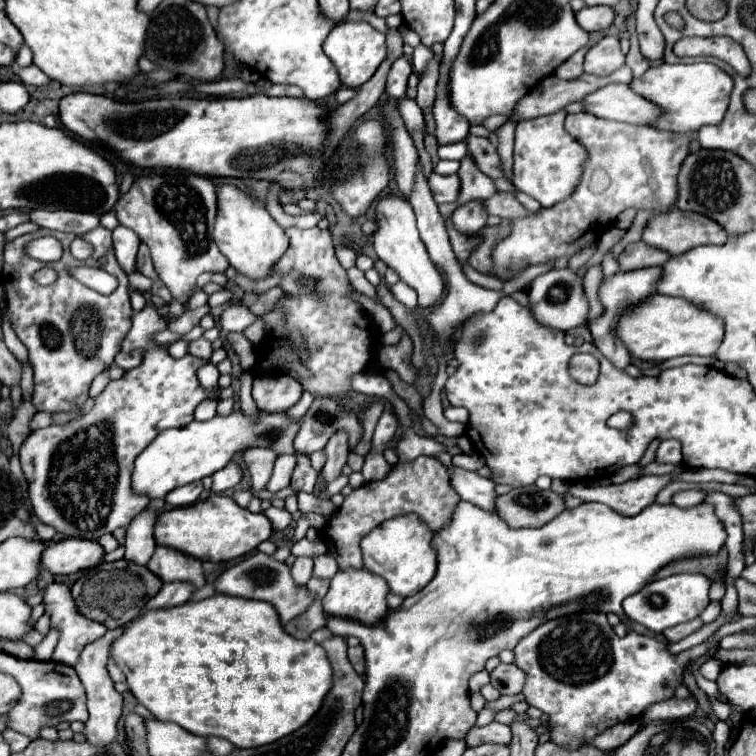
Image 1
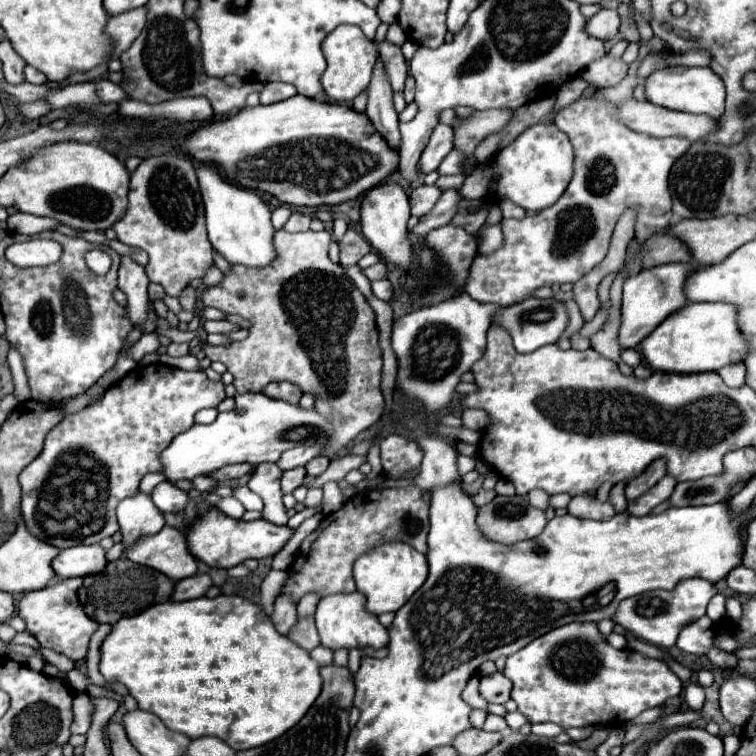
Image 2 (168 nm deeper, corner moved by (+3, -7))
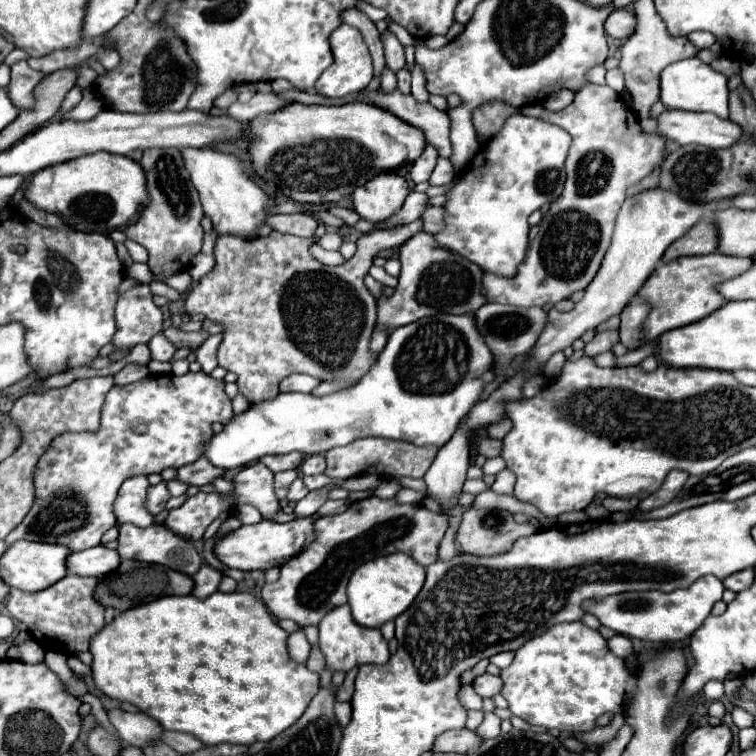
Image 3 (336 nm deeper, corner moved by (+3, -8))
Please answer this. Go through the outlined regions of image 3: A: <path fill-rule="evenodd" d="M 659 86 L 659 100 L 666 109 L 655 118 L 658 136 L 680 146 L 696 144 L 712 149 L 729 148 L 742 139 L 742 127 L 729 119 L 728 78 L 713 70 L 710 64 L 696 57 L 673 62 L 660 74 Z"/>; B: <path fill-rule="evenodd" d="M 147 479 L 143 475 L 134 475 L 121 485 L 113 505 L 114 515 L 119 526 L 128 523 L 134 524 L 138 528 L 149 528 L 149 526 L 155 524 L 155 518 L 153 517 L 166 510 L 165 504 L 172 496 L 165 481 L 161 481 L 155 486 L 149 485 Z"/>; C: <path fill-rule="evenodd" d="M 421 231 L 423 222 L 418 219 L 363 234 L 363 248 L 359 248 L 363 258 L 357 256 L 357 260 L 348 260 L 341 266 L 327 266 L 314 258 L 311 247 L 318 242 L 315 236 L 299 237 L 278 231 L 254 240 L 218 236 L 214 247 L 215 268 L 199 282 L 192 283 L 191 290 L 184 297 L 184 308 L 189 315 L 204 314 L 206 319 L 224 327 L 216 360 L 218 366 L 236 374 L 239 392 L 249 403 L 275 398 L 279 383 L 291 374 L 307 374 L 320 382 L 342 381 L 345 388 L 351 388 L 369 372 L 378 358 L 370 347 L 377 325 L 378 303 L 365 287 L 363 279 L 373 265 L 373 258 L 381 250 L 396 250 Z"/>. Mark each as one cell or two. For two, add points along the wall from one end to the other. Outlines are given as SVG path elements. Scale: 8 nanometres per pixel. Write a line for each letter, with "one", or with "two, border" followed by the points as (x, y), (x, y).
A: two, border (666, 109), (711, 111), (720, 117), (728, 118)
B: two, border (150, 485), (147, 488), (145, 503), (148, 511), (153, 516)
C: one

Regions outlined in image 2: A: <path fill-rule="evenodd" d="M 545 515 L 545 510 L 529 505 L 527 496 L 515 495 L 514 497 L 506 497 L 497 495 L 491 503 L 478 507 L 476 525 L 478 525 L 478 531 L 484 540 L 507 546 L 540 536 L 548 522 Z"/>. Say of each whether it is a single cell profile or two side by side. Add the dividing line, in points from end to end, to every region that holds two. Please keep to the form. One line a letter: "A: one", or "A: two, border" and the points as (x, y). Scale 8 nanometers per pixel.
A: one

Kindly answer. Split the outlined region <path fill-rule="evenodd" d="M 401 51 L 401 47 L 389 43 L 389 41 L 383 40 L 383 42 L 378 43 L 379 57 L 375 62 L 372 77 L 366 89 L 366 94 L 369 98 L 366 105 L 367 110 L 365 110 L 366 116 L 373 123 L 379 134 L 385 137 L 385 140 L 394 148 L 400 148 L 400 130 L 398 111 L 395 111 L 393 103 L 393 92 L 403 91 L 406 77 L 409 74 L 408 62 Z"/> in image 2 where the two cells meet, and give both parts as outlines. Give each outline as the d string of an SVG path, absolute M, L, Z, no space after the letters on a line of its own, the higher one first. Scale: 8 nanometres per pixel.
M383 40L383 42L378 43L379 58L385 65L393 92L403 91L406 77L409 74L408 62L401 51L401 47L397 47L389 41Z
M379 57L373 67L366 94L369 98L365 110L367 118L392 147L400 148L399 117L394 108L393 88Z

